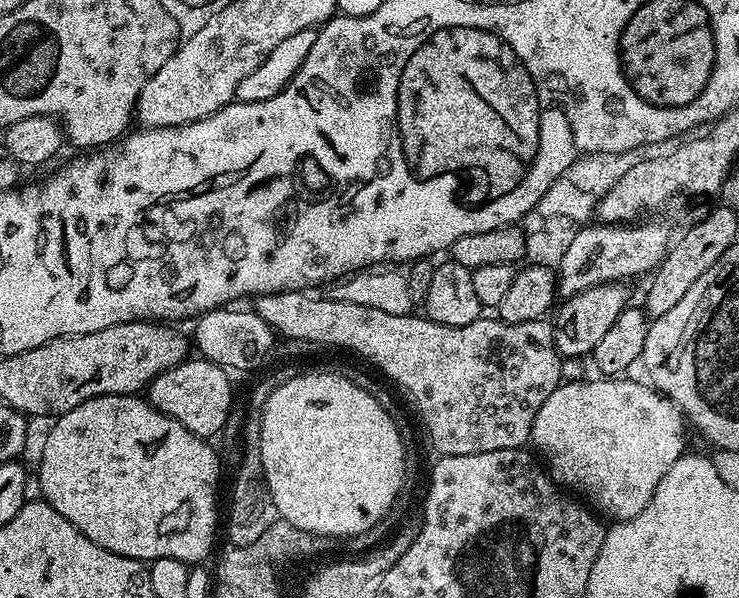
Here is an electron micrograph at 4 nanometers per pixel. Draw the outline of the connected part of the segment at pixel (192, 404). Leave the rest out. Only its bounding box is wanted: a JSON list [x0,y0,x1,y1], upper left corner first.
[146,358,232,438]

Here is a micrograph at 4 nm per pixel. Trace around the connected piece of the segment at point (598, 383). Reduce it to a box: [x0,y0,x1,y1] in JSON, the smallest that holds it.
[530,378,686,522]

